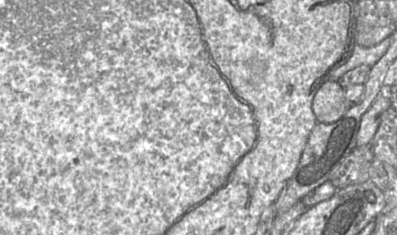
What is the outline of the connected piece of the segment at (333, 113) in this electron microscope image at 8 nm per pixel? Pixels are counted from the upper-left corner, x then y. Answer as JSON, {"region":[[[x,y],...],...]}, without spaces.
{"region":[[[335,80],[325,81],[316,91],[312,110],[317,122],[330,124],[339,120],[351,107],[344,89]]]}

